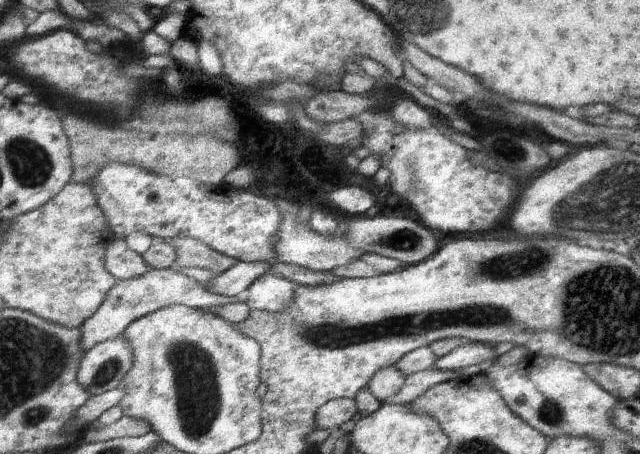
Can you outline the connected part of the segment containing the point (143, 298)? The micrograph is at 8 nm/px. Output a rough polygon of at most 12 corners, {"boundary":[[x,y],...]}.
{"boundary":[[172,269],[117,281],[80,326],[85,353],[168,305],[230,299]]}

